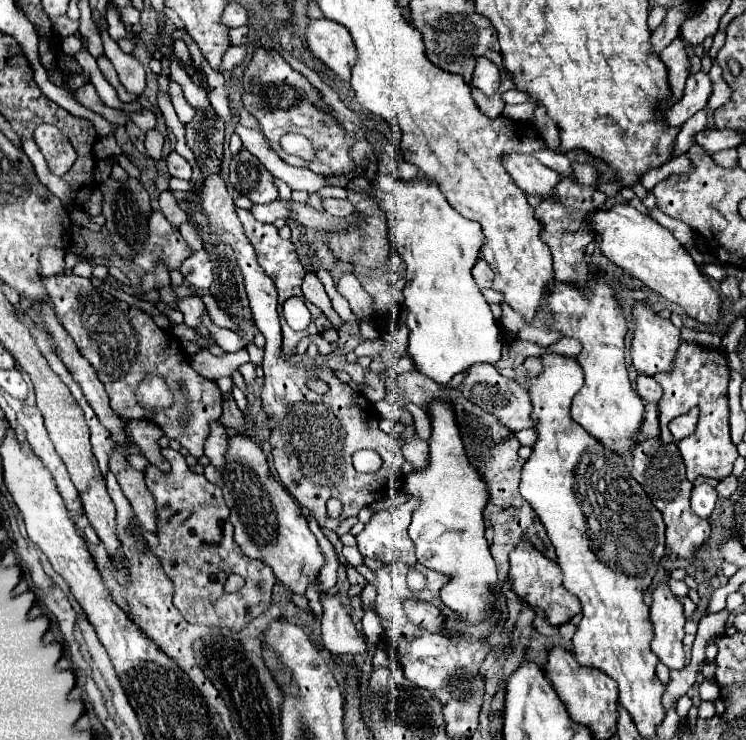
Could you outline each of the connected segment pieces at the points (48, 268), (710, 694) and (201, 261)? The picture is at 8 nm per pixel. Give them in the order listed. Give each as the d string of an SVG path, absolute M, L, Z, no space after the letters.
M42 249L42 257L40 257L40 273L42 273L42 277L64 273L66 271L64 255L66 253L60 251L60 249Z
M708 679L699 686L699 696L702 701L714 701L720 697L720 691L721 688Z
M198 251L198 253L190 255L182 263L180 271L182 271L184 279L188 281L188 285L194 287L194 289L202 289L204 291L204 289L208 289L212 285L212 279L214 279L212 263L210 263L210 259L208 259L208 255L204 251Z

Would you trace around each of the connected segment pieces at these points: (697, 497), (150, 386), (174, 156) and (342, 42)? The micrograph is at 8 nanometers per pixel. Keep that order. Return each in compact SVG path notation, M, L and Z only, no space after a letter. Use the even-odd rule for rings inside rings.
M702 483L702 485L696 485L692 489L692 511L698 515L698 517L704 517L708 519L714 505L716 505L716 489L710 487L708 483Z
M150 375L148 379L144 379L136 391L136 397L142 407L152 411L172 405L172 393L168 385L162 381L162 377L158 375Z
M172 151L168 155L168 161L166 163L168 163L168 171L170 171L172 177L190 181L190 163L184 157L180 157L176 151Z
M314 19L306 31L308 47L312 53L322 59L340 79L350 79L350 69L356 61L354 39L346 33L344 25L338 25L330 19Z

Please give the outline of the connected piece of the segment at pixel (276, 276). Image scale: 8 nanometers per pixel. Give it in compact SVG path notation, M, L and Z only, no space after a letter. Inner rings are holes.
M236 209L238 211L238 219L242 221L244 225L244 231L246 231L246 237L250 239L252 247L256 249L256 257L258 257L258 263L260 267L266 271L266 275L274 281L276 285L276 291L278 291L278 301L280 305L288 299L288 297L294 297L294 295L300 295L302 297L302 279L306 275L304 267L300 265L298 261L298 255L296 255L296 249L292 245L292 241L286 241L278 235L278 229L274 225L266 225L266 223L260 223L254 219L254 215L250 211L244 211L244 209Z

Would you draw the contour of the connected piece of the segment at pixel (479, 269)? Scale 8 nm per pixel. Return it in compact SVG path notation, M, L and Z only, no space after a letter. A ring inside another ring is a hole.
M480 259L474 269L472 269L472 275L474 275L474 281L480 289L486 289L492 285L492 279L494 279L494 273L490 273L490 267L486 265L484 259Z

